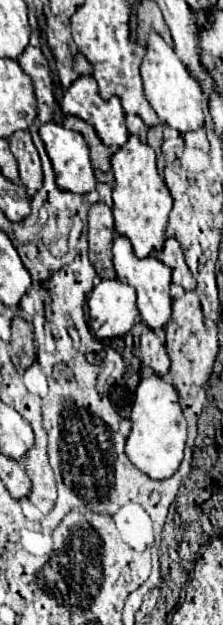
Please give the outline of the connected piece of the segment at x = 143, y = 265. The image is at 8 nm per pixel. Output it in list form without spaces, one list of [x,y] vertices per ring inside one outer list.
[[[116,236],[114,240],[114,268],[118,274],[118,280],[124,284],[130,284],[136,294],[138,294],[138,312],[144,320],[144,324],[154,330],[160,332],[166,328],[166,324],[172,318],[172,298],[170,298],[170,268],[164,266],[160,260],[156,260],[154,256],[148,258],[136,258],[134,250],[130,246],[130,242],[124,236]]]

